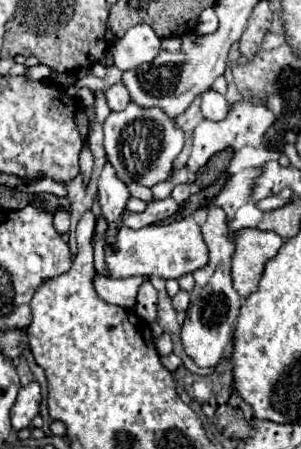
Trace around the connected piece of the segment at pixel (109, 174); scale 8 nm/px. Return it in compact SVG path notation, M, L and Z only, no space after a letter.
M107 163L99 177L99 205L101 205L103 219L107 221L105 247L113 245L113 237L117 237L117 221L121 219L129 197L131 195L127 185L115 177L113 167Z

